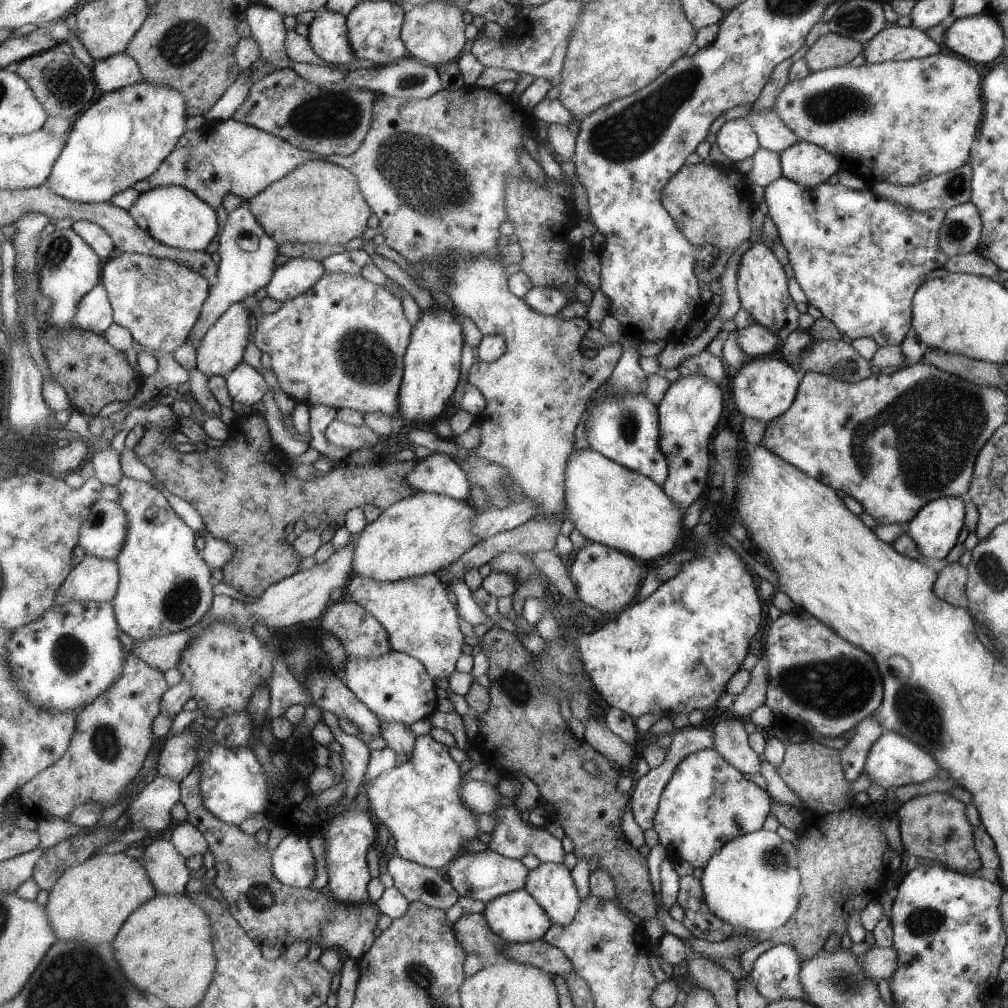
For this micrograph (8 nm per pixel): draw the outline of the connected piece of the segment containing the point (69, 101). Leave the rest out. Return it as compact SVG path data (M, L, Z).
M49 49L22 60L14 69L17 74L27 79L39 102L43 103L50 116L73 118L75 114L85 110L93 100L93 96L97 94L98 86L92 69L73 54L53 52Z

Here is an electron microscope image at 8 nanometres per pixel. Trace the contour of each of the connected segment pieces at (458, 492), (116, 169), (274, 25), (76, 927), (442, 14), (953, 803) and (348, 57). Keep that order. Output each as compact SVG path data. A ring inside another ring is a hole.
M429 453L413 462L416 463L406 476L406 485L414 491L442 494L458 501L468 500L470 484L466 474L450 456Z
M143 79L119 90L102 93L97 102L76 120L47 186L69 200L80 203L109 203L116 194L126 191L127 187L154 173L174 149L177 138L185 132L187 113L183 102L186 99L180 91Z
M249 3L243 12L250 28L250 34L258 44L260 58L275 69L291 68L293 62L286 55L284 47L285 28L282 15L278 11L259 3Z
M123 852L96 855L68 868L49 891L46 913L59 940L111 944L127 917L156 895L145 867Z
M429 1L404 11L400 39L406 48L407 55L434 68L456 58L460 49L465 46L463 38L465 25L461 19L461 13L457 7L439 1Z
M933 792L915 796L895 810L905 855L913 855L920 862L940 863L963 874L967 870L981 870L981 856L973 848L971 826L965 820L963 808L965 805L951 798L949 793Z
M329 9L317 10L316 18L308 24L306 39L311 43L313 52L330 67L351 69L359 67L360 61L354 56L346 32L346 17Z

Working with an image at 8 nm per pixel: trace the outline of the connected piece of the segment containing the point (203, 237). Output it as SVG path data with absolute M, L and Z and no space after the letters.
M159 185L139 193L131 206L127 207L134 223L155 241L179 250L205 250L217 232L215 210L203 202L193 191L177 185Z

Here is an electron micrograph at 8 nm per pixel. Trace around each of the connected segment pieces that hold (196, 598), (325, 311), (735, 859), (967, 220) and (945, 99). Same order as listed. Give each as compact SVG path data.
M124 476L116 487L119 502L127 513L127 542L117 560L122 580L113 600L120 629L133 641L144 641L195 626L213 604L209 567L193 546L195 534L179 520L163 494L153 485Z
M323 273L304 293L285 301L276 312L255 313L254 320L256 322L251 327L251 340L261 353L270 358L270 370L276 375L278 388L287 393L295 403L304 404L307 408L314 404L333 407L335 410L348 408L362 415L368 412L382 412L392 416L398 412L398 390L402 384L402 370L405 368L406 348L410 344L412 326L406 318L405 308L399 298L385 287L369 282L359 273Z
M758 830L726 842L702 868L700 882L705 906L732 927L773 932L793 916L799 890L796 848L781 839L775 831Z
M969 201L946 210L938 232L938 246L949 257L977 248L981 240L982 221L976 206Z
M943 52L935 53L918 59L907 59L904 61L885 61L882 63L863 63L858 67L843 65L840 67L829 67L817 72L810 72L805 78L789 81L774 100L772 110L783 121L783 124L790 128L799 141L805 141L818 147L823 147L829 154L835 155L839 159L842 167L846 171L861 177L872 184L877 181L885 181L892 185L914 185L915 183L926 181L931 177L946 173L947 171L958 169L967 163L969 158L969 146L975 140L977 132L977 122L981 116L982 88L979 84L979 74L977 70L967 64L961 57L949 56Z

